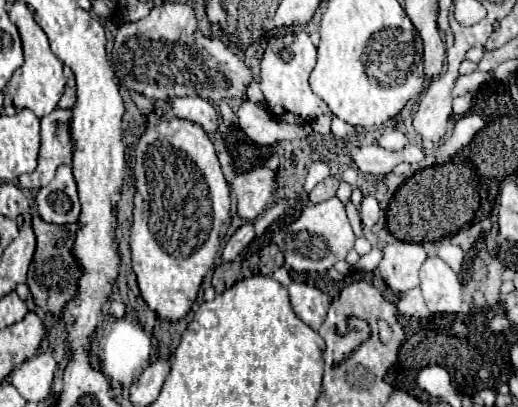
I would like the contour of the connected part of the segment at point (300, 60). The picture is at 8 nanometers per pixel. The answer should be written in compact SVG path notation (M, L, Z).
M292 31L268 39L260 57L260 87L266 99L266 109L284 123L310 123L328 111L328 105L312 93L308 75L316 65L316 47L306 31Z

